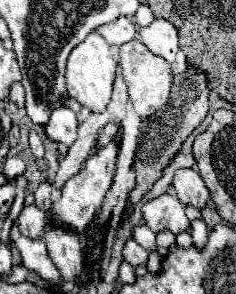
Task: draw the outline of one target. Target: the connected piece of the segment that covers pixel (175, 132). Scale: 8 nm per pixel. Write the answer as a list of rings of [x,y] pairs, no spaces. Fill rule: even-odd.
[[[188,66],[184,74],[174,78],[168,104],[142,122],[136,148],[136,188],[130,192],[130,204],[136,204],[150,190],[154,180],[160,178],[158,172],[162,172],[162,168],[176,156],[182,142],[192,134],[192,130],[204,122],[208,114],[208,92],[206,74]]]

